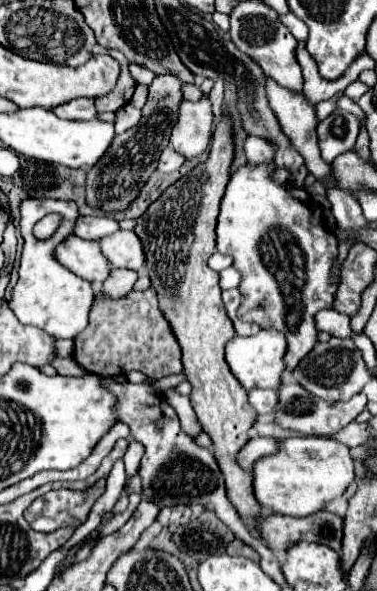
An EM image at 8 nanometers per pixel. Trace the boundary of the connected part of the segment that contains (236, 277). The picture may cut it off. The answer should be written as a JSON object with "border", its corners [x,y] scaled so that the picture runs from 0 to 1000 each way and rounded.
{"border":[[[610,450],[610,453],[599,453],[599,457],[584,460],[584,487],[589,491],[631,487],[637,477],[642,477],[642,464],[621,450]]]}

